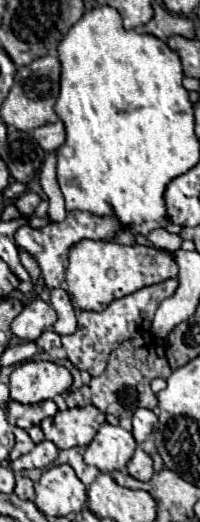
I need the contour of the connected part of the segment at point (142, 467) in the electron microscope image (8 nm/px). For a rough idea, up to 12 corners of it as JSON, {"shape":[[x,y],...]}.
{"shape":[[142,447],[134,451],[126,471],[138,481],[154,475],[150,455]]}

